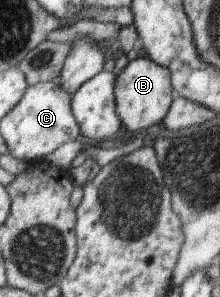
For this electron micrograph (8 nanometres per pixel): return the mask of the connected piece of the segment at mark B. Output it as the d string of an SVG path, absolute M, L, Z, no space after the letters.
M132 56L119 72L115 86L115 107L118 118L122 119L126 135L137 134L137 129L158 125L163 115L170 109L171 88L173 87L170 70L162 64L144 56Z

